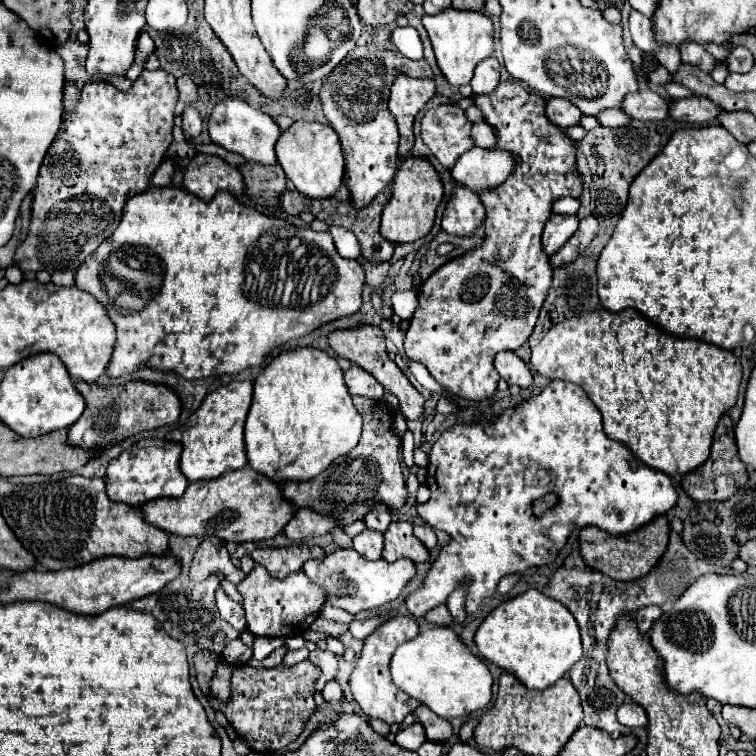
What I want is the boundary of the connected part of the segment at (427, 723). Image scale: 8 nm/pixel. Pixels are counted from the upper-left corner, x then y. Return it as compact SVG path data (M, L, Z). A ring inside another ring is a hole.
M420 706L416 712L418 712L418 720L424 724L426 738L430 742L446 742L452 736L452 726L448 720L436 716L432 710L424 706Z

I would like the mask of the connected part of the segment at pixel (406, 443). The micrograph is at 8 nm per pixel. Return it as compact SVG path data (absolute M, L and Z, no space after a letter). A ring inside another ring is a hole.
M407 430L403 436L402 441L402 458L408 469L412 469L414 464L413 451L414 451L414 438L412 433Z

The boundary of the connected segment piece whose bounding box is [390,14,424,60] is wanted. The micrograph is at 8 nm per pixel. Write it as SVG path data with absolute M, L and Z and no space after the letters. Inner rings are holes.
M402 14L396 18L396 24L398 26L392 28L392 32L390 32L390 42L394 44L394 48L400 54L404 54L406 58L412 58L412 60L424 58L424 54L422 54L422 42L420 42L420 36L418 36L416 28L412 28L408 24L406 16L402 16ZM400 26L404 26L404 28L400 28Z

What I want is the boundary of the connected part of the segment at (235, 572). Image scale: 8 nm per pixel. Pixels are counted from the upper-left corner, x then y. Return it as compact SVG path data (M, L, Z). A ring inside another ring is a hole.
M202 538L200 548L194 554L188 576L194 584L200 584L214 574L222 576L224 580L228 580L234 586L238 586L246 578L246 574L230 562L230 554L220 540Z

